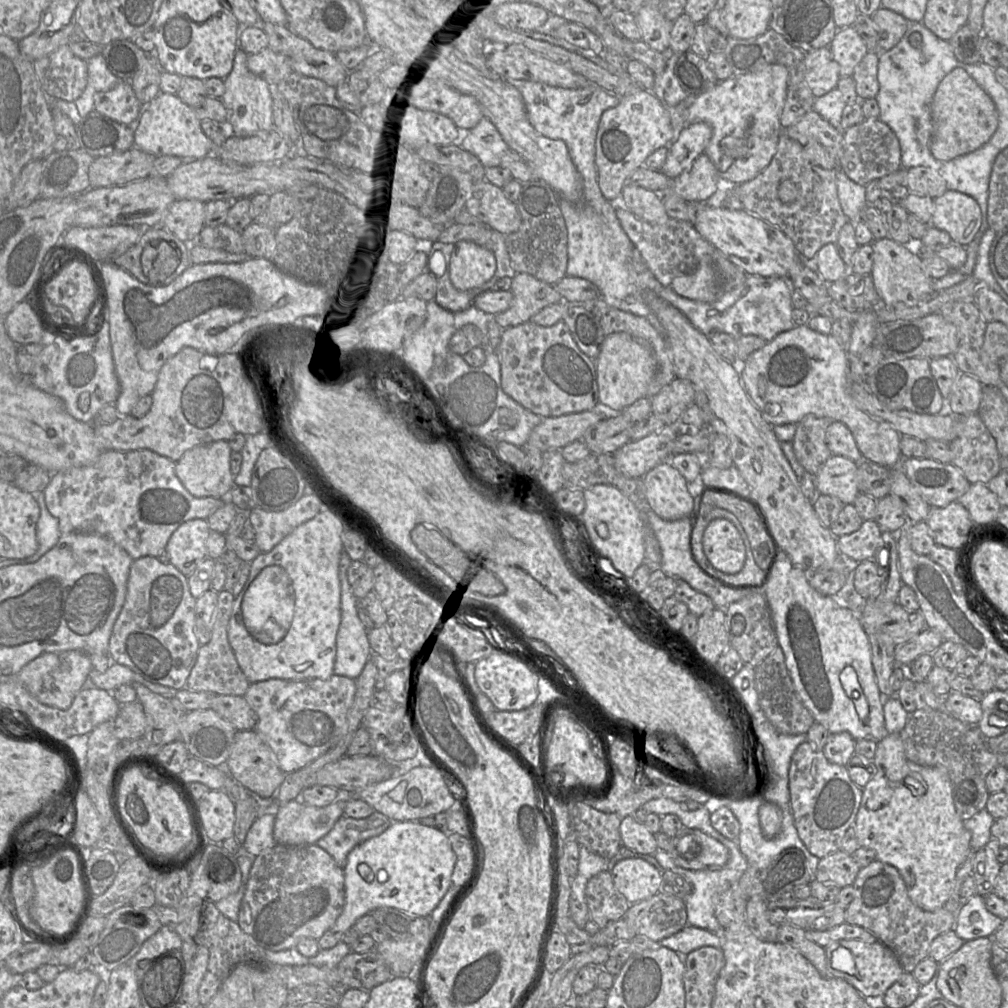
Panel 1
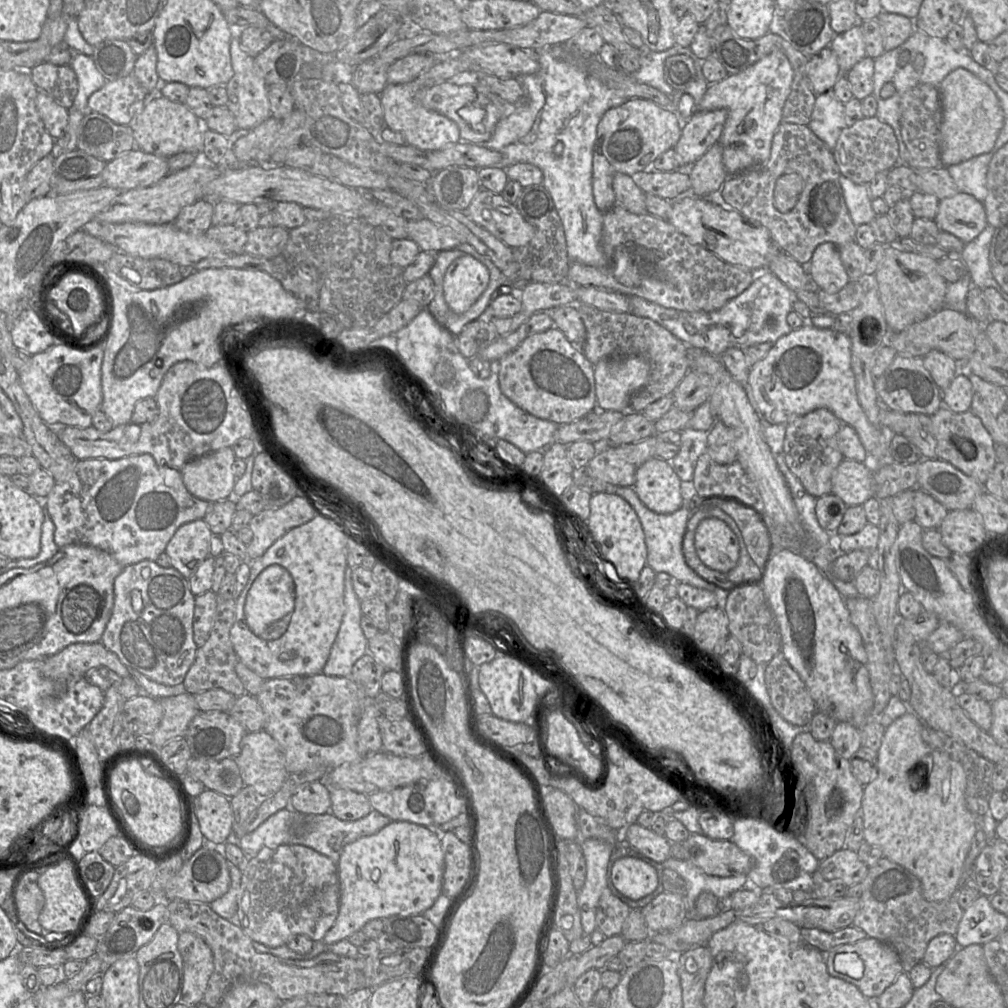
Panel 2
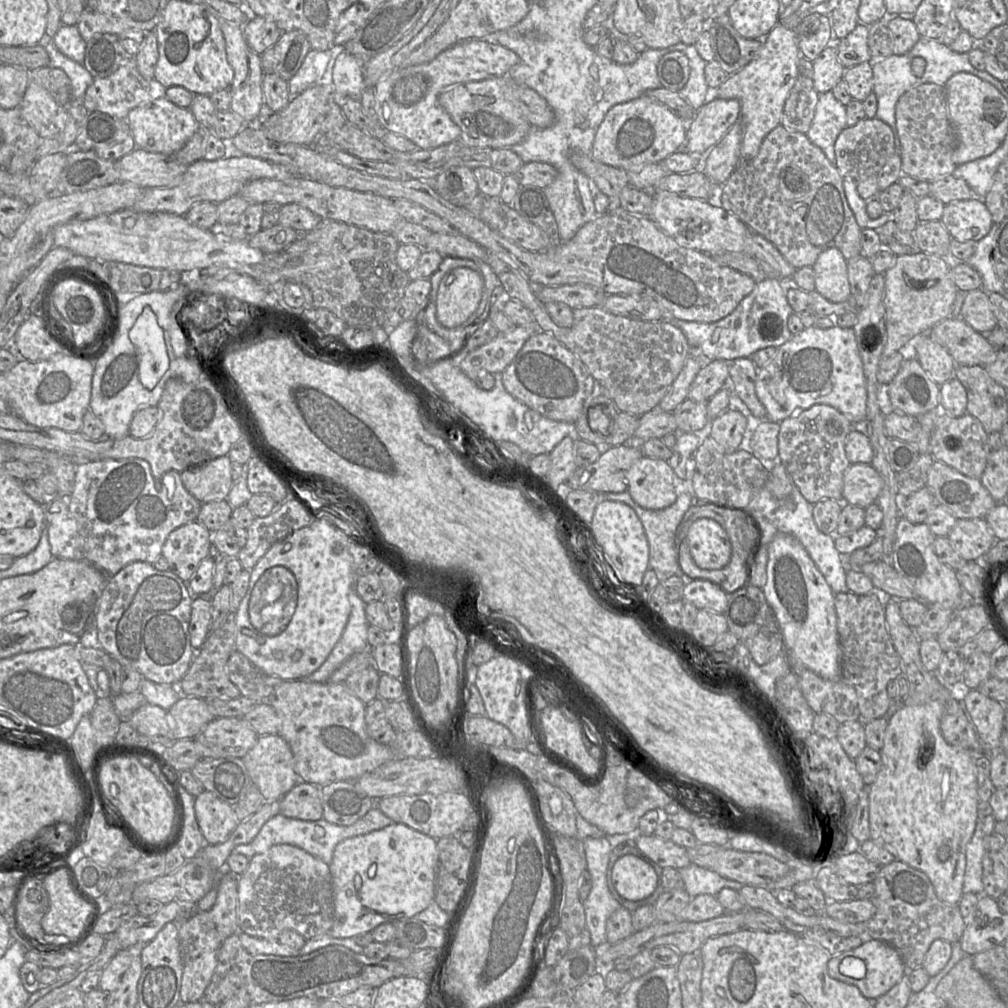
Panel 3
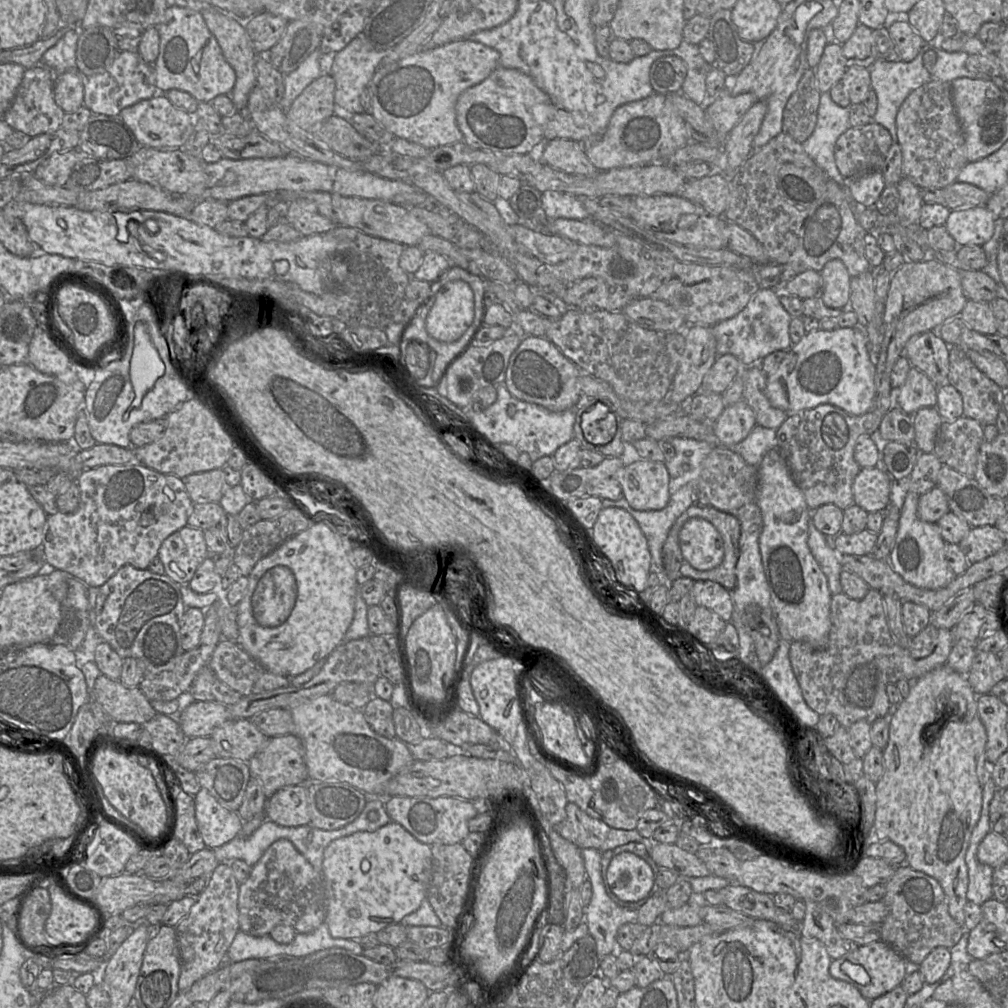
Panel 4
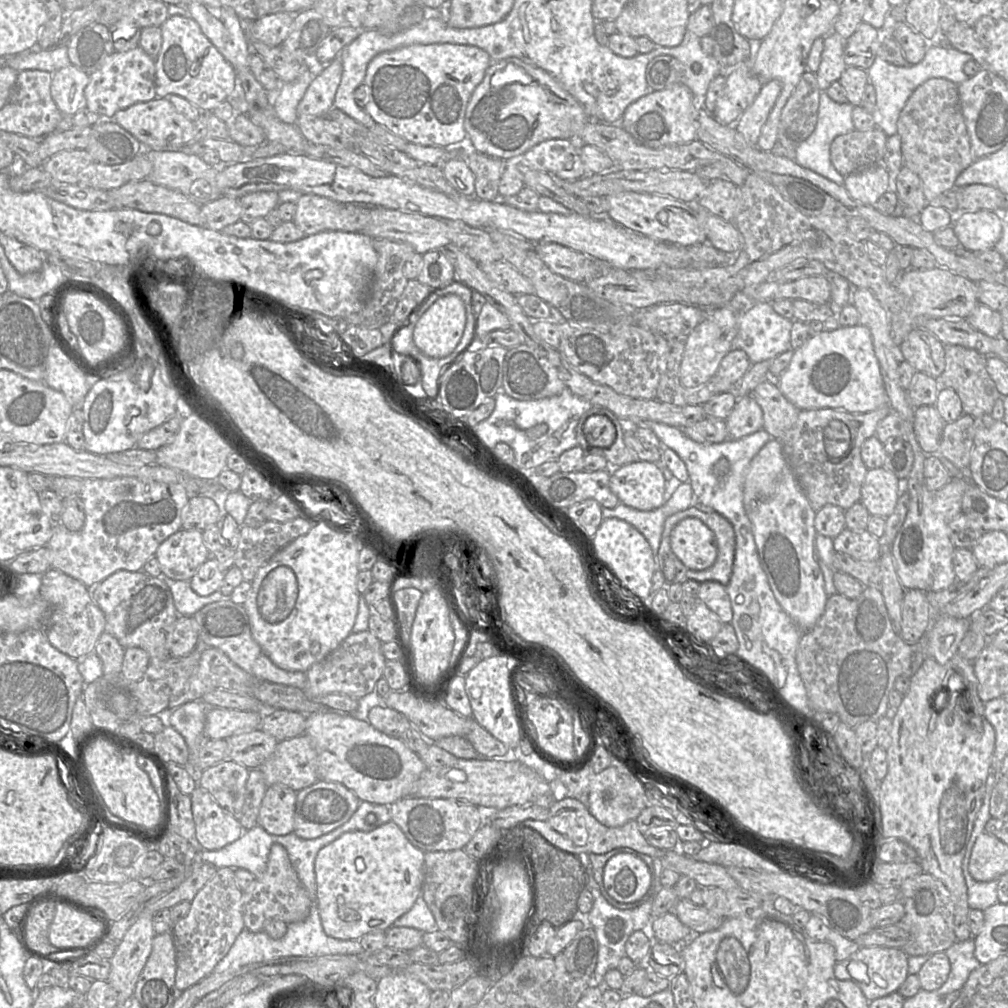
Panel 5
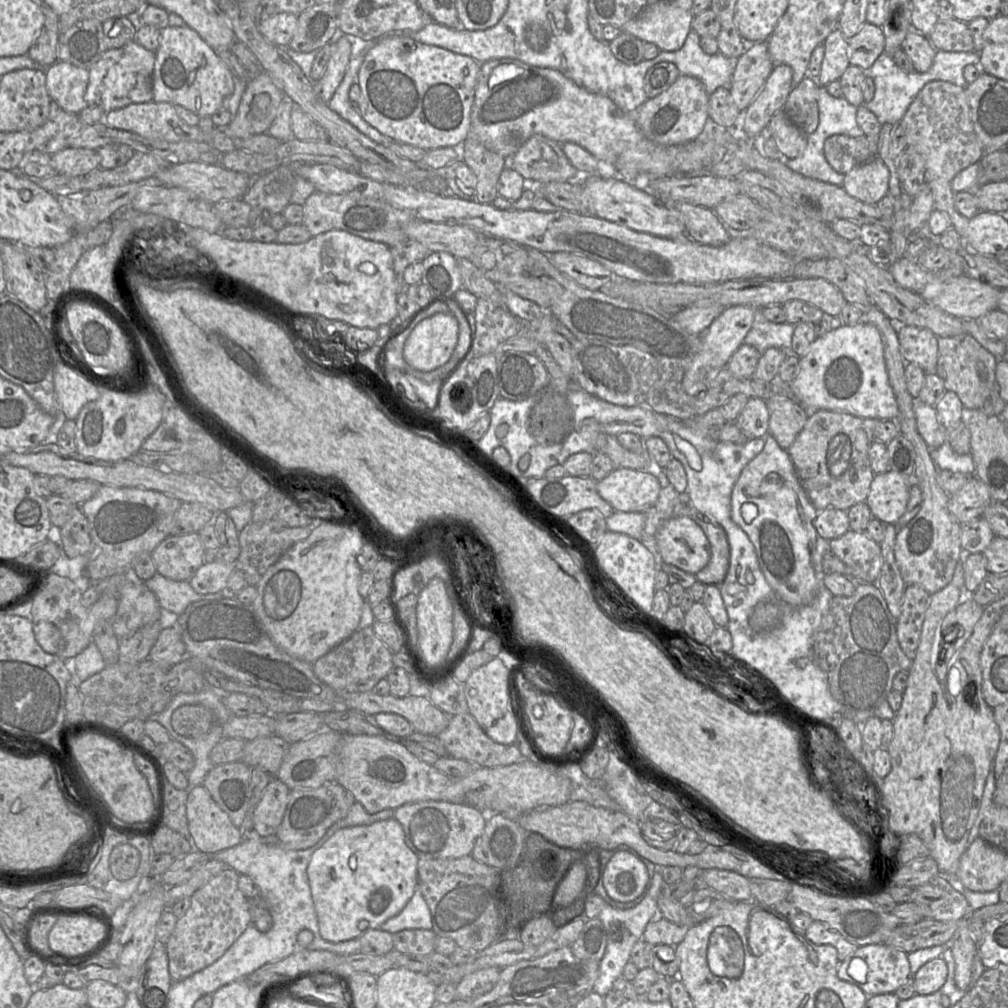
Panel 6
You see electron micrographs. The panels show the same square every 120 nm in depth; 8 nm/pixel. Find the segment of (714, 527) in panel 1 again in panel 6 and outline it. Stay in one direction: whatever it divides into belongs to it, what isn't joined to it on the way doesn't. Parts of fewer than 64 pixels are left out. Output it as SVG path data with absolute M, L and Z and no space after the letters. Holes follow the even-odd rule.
M689 516L664 521L657 531L656 542L663 562L691 574L702 570L711 557L707 536Z

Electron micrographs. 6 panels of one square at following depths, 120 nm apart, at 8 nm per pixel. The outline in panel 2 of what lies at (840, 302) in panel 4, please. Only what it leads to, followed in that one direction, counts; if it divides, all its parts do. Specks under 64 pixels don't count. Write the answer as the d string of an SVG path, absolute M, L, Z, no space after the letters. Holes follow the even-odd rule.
M831 242L822 243L815 249L807 271L813 286L829 294L839 292L850 281L840 258L839 246Z

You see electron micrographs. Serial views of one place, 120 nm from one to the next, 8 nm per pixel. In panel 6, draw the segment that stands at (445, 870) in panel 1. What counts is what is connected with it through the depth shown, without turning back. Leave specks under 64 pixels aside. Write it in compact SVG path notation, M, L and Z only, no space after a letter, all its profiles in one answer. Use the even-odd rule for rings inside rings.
M394 818L337 830L314 852L307 867L322 938L331 943L359 938L397 915L418 886L418 861Z

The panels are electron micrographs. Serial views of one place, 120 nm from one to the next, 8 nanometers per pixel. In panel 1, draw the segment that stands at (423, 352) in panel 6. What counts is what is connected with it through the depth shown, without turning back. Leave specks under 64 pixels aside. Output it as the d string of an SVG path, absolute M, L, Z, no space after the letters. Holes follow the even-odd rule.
M474 242L455 244L450 257L449 278L459 291L477 288L489 281L496 270L494 253Z

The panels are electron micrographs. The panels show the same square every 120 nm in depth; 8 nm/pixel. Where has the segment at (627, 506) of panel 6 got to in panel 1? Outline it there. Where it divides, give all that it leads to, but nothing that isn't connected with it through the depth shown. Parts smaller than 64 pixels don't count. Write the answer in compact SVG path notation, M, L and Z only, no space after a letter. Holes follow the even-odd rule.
M665 461L651 469L643 478L645 496L654 513L666 521L675 521L688 517L690 522L694 515L694 498L688 491L688 482L674 468L670 461Z

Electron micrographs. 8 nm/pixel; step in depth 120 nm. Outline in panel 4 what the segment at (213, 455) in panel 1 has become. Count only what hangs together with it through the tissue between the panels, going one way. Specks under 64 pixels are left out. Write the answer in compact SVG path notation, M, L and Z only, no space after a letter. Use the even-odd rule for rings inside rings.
M222 469L191 474L182 480L193 503L219 502L227 488Z

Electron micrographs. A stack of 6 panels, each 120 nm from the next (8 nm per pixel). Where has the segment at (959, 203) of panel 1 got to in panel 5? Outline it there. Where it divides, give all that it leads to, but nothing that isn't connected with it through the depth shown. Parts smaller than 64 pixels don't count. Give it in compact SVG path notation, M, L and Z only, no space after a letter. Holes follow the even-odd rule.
M989 210L960 212L952 224L961 247L977 253L993 249L1002 234L1001 213Z

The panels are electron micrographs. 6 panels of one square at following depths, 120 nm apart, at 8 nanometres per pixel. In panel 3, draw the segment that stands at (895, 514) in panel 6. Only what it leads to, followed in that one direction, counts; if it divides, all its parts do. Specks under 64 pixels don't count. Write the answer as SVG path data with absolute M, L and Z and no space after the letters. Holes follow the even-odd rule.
M852 463L843 478L842 502L862 508L876 503L882 480L871 464Z

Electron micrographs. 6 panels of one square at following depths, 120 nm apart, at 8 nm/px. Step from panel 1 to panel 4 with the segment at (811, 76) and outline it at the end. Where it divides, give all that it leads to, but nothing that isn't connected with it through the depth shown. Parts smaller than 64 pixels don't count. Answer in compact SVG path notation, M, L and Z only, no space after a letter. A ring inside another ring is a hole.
M828 43L818 65L815 67L815 77L818 90L829 91L839 82L847 67L843 63L842 46L839 43Z

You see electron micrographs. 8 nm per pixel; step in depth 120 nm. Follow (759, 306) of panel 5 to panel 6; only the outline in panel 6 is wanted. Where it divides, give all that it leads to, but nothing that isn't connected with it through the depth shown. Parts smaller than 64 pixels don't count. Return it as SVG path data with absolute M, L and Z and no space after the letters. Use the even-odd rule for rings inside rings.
M757 310L752 327L743 343L753 346L761 354L769 348L779 348L791 353L795 326L787 322L770 322L763 317L761 310Z

